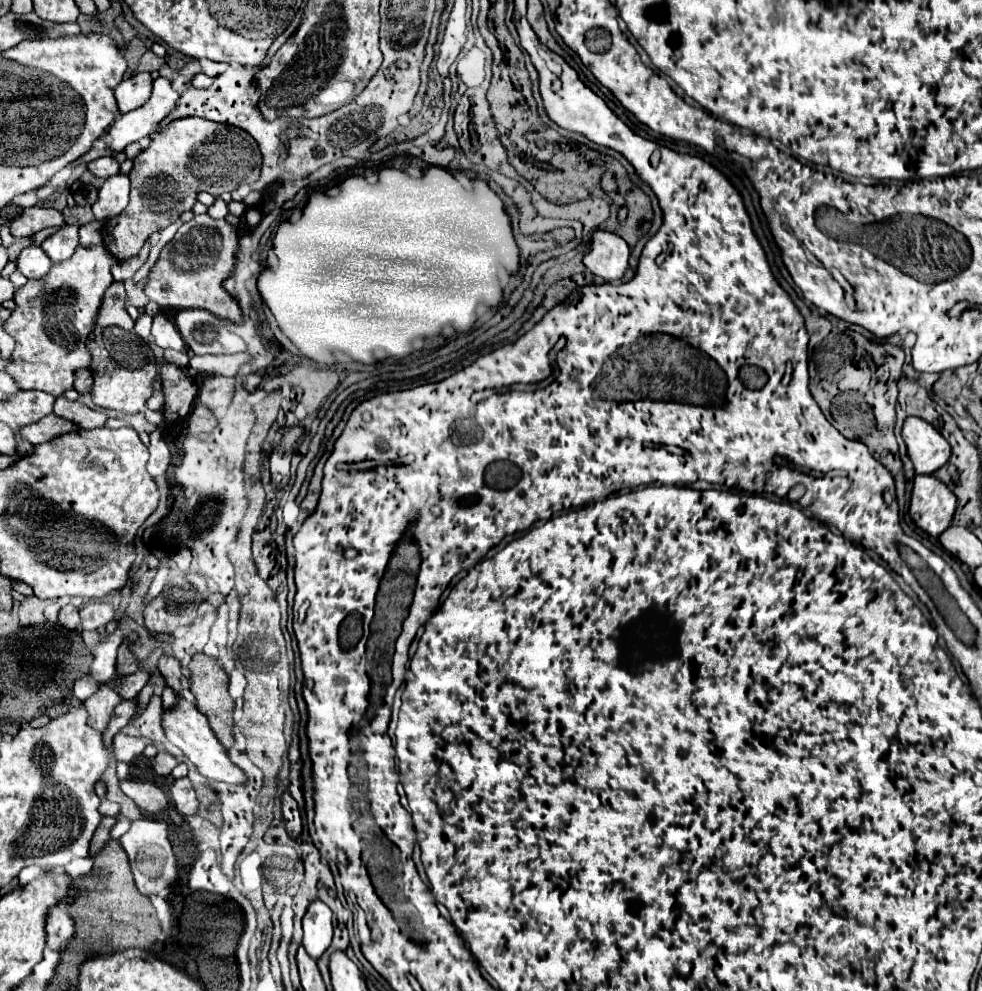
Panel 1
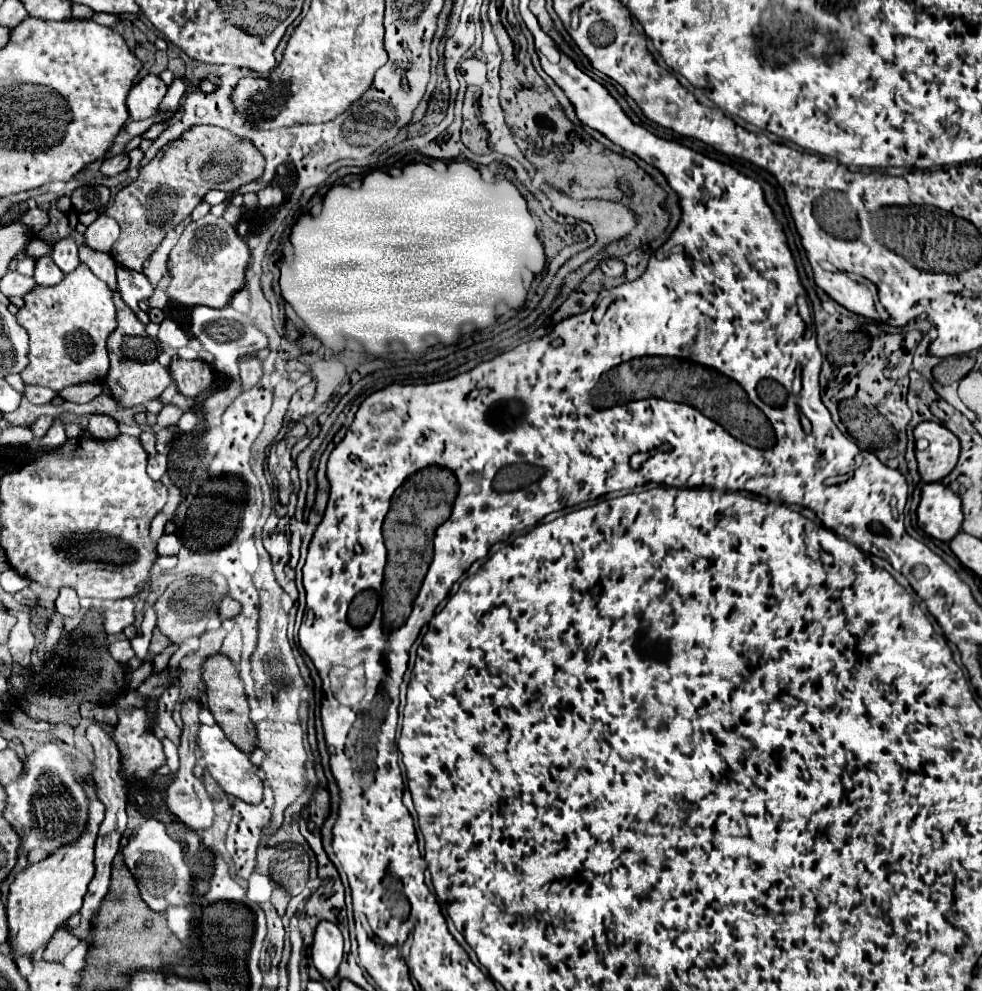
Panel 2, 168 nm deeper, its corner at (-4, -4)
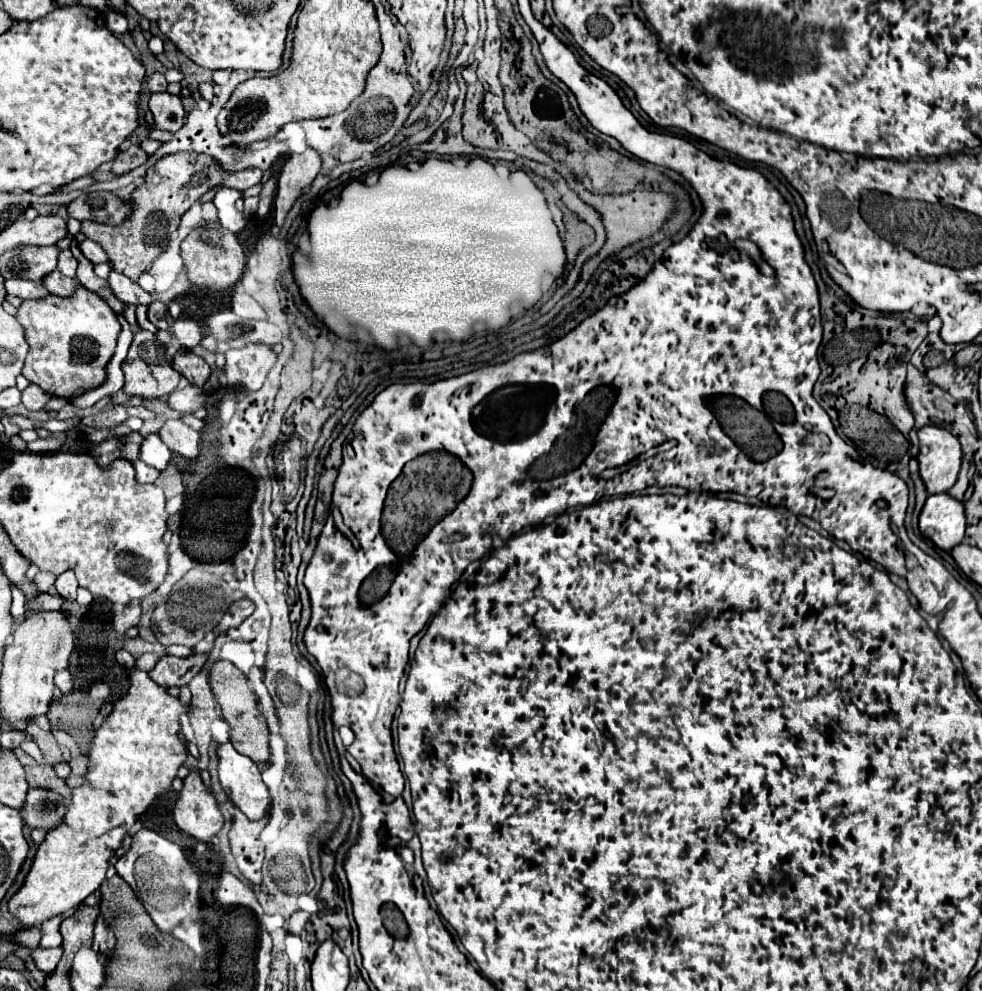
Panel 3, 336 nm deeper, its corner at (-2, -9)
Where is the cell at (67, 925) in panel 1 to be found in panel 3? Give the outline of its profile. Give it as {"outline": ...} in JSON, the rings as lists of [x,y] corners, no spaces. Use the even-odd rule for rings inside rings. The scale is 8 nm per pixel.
{"outline":[[[56,947],[56,949],[34,949],[32,951],[32,957],[34,957],[34,963],[40,971],[44,973],[52,973],[62,957],[62,947]]]}

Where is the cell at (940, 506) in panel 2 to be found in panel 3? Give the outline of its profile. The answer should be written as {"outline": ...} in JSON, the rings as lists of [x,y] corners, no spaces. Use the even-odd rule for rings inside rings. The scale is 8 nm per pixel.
{"outline":[[[948,493],[930,495],[920,513],[920,533],[936,547],[950,551],[962,543],[966,529],[964,505]]]}

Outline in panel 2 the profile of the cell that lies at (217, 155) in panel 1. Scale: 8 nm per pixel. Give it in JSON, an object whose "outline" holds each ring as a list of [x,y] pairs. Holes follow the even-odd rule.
{"outline":[[[192,126],[178,140],[172,140],[166,146],[162,146],[162,150],[150,160],[150,164],[140,168],[136,180],[124,186],[116,194],[114,202],[106,208],[104,214],[112,216],[120,224],[120,238],[114,242],[110,256],[116,260],[118,266],[142,272],[142,262],[156,250],[156,246],[164,240],[168,230],[172,230],[192,214],[192,210],[202,202],[208,190],[232,192],[248,182],[256,182],[262,176],[262,172],[264,156],[256,150],[256,146],[250,140],[218,126]]]}

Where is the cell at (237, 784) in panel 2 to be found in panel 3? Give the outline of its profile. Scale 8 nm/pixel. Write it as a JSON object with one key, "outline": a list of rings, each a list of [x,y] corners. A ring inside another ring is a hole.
{"outline":[[[232,743],[218,747],[218,775],[224,791],[232,799],[232,803],[252,821],[262,819],[272,805],[272,797],[268,787],[260,777],[258,765],[240,755]]]}

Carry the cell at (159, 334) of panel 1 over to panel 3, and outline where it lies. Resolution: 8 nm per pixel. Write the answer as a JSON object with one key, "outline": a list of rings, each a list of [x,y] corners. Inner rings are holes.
{"outline":[[[176,319],[174,327],[172,327],[172,333],[180,341],[180,345],[192,349],[204,339],[206,329],[194,319]]]}

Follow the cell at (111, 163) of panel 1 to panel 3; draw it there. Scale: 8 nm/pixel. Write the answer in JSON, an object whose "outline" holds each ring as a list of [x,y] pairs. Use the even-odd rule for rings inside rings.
{"outline":[[[132,143],[130,147],[126,147],[126,149],[122,149],[122,151],[118,153],[118,157],[114,159],[112,171],[114,171],[116,175],[124,175],[124,173],[128,173],[128,171],[144,165],[146,161],[148,161],[148,153],[146,153],[140,145]]]}

